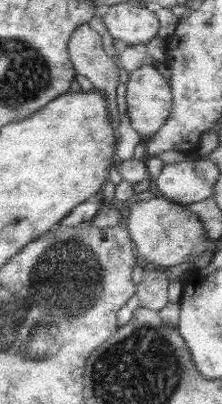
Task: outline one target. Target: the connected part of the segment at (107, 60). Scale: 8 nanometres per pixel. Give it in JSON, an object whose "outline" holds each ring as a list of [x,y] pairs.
{"outline":[[[89,23],[77,26],[69,38],[68,54],[76,75],[89,79],[95,90],[104,94],[110,123],[117,130],[120,125],[116,92],[119,70],[115,58],[103,51],[101,35]]]}

